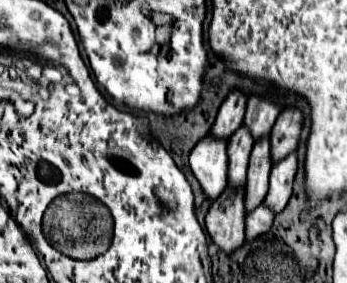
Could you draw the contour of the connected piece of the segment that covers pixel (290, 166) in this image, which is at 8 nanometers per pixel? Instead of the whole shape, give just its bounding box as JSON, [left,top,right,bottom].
[263,155,297,215]

